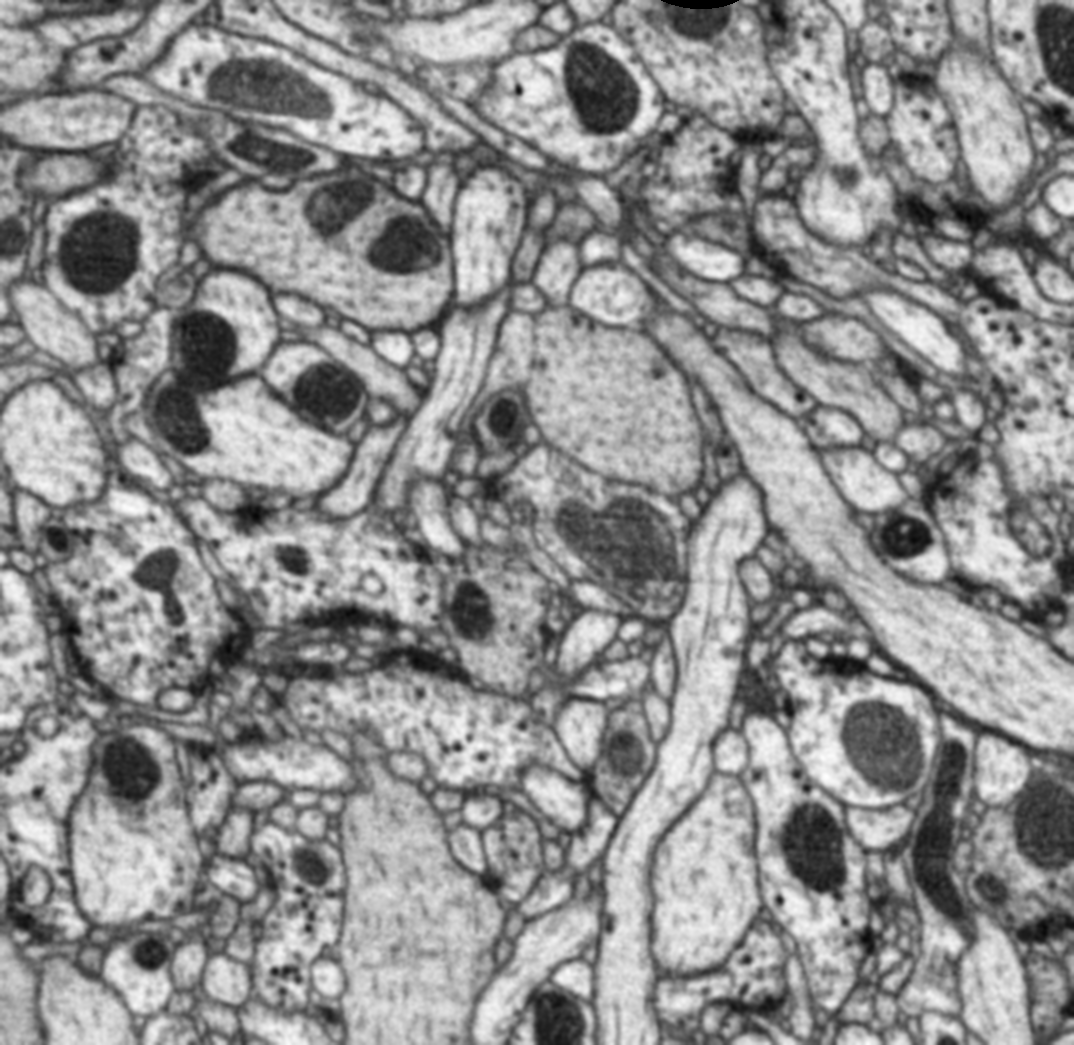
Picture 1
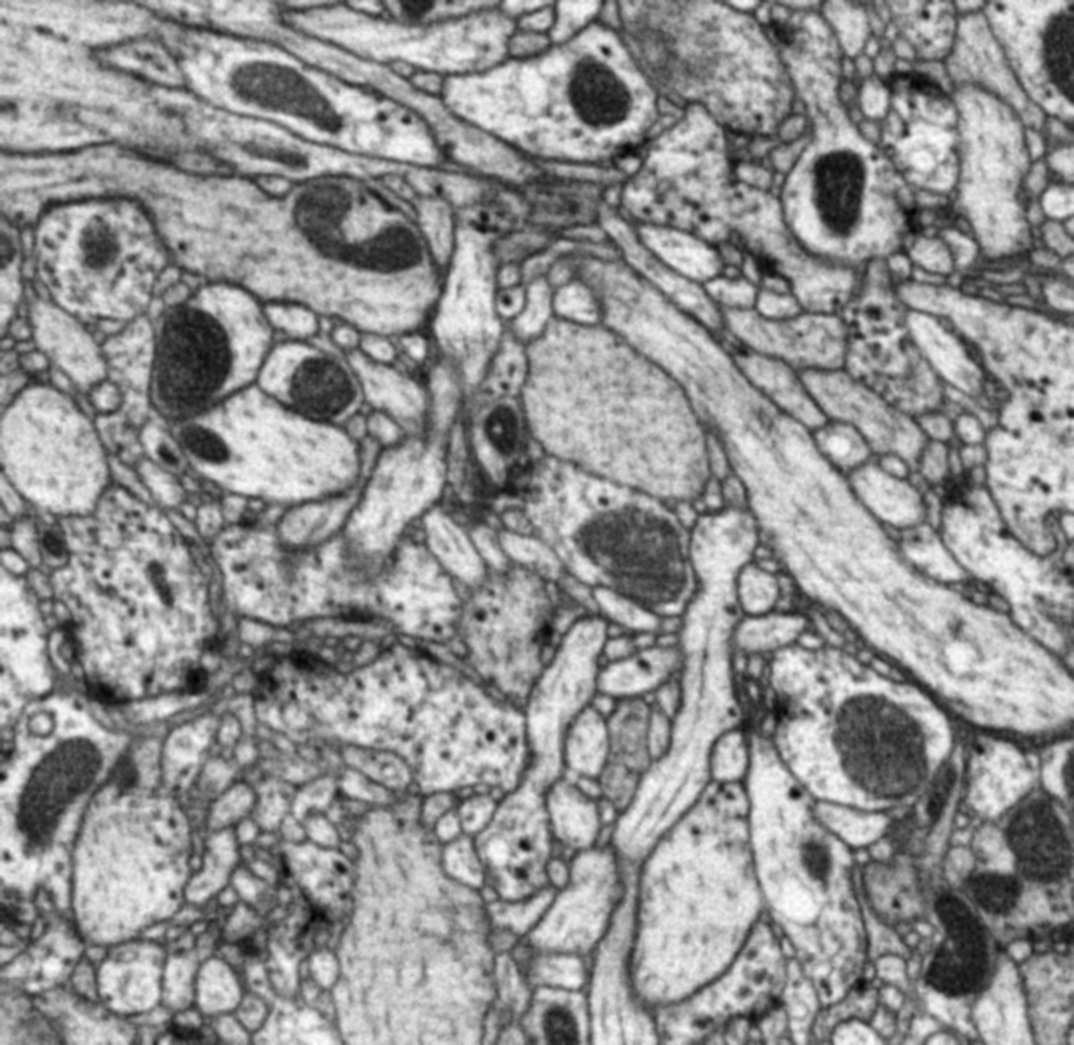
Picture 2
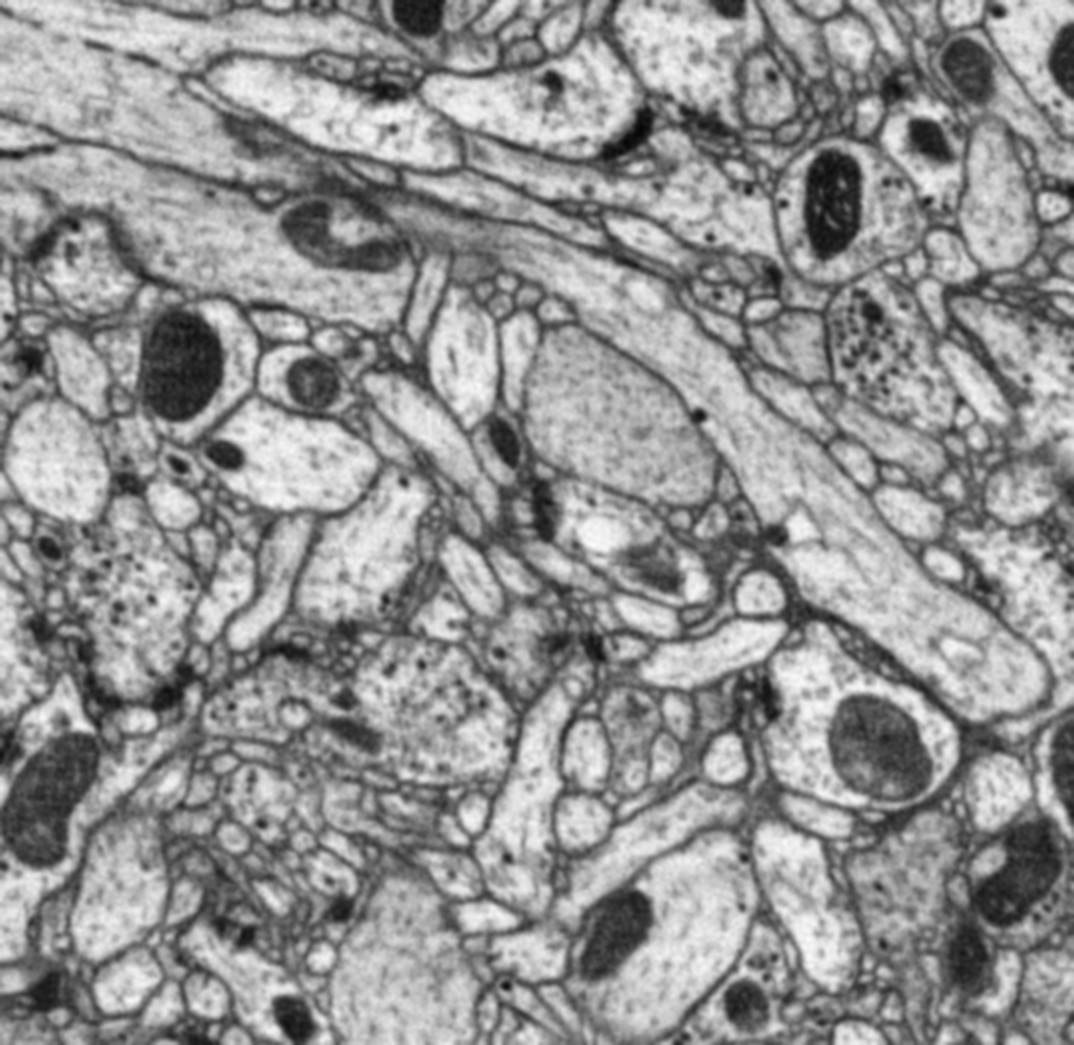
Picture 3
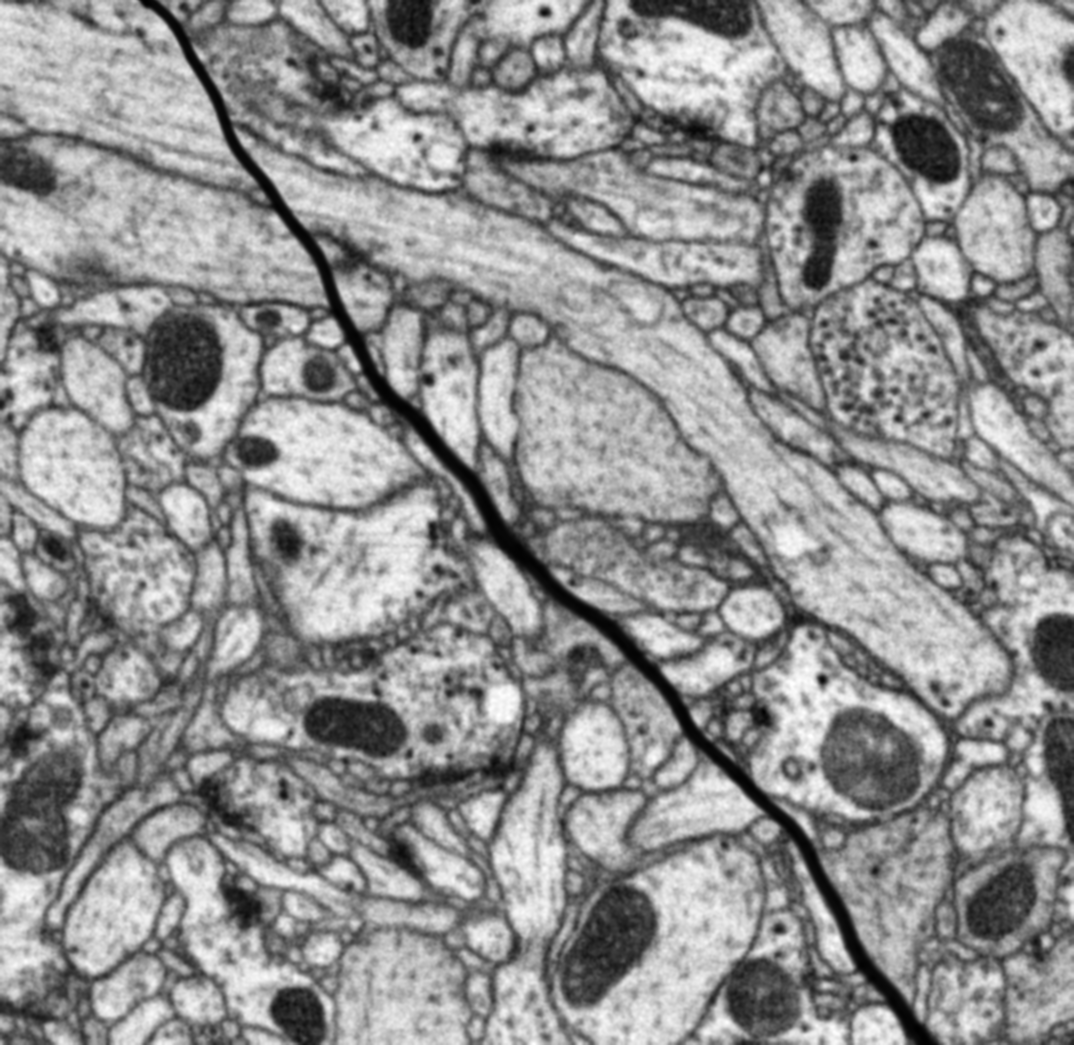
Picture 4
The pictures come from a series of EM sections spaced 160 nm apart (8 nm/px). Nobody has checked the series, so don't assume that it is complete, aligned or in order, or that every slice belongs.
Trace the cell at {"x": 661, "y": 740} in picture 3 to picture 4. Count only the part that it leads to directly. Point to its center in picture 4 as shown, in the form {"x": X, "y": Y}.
{"x": 683, "y": 759}

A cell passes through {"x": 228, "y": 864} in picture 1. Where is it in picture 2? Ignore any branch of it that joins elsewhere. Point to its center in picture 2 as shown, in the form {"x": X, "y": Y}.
{"x": 259, "y": 893}

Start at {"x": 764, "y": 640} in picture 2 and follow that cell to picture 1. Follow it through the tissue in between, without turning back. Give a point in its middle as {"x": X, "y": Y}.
{"x": 818, "y": 619}

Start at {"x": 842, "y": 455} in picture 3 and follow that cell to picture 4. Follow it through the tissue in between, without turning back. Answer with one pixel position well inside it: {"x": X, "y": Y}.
{"x": 859, "y": 484}

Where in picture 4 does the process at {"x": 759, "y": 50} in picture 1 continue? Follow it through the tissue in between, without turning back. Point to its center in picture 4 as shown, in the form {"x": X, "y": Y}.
{"x": 779, "y": 110}

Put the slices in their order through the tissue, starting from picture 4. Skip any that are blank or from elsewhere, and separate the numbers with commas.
4, 3, 2, 1

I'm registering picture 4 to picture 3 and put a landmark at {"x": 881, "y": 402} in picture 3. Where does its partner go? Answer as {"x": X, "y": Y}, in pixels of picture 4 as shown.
{"x": 875, "y": 406}

